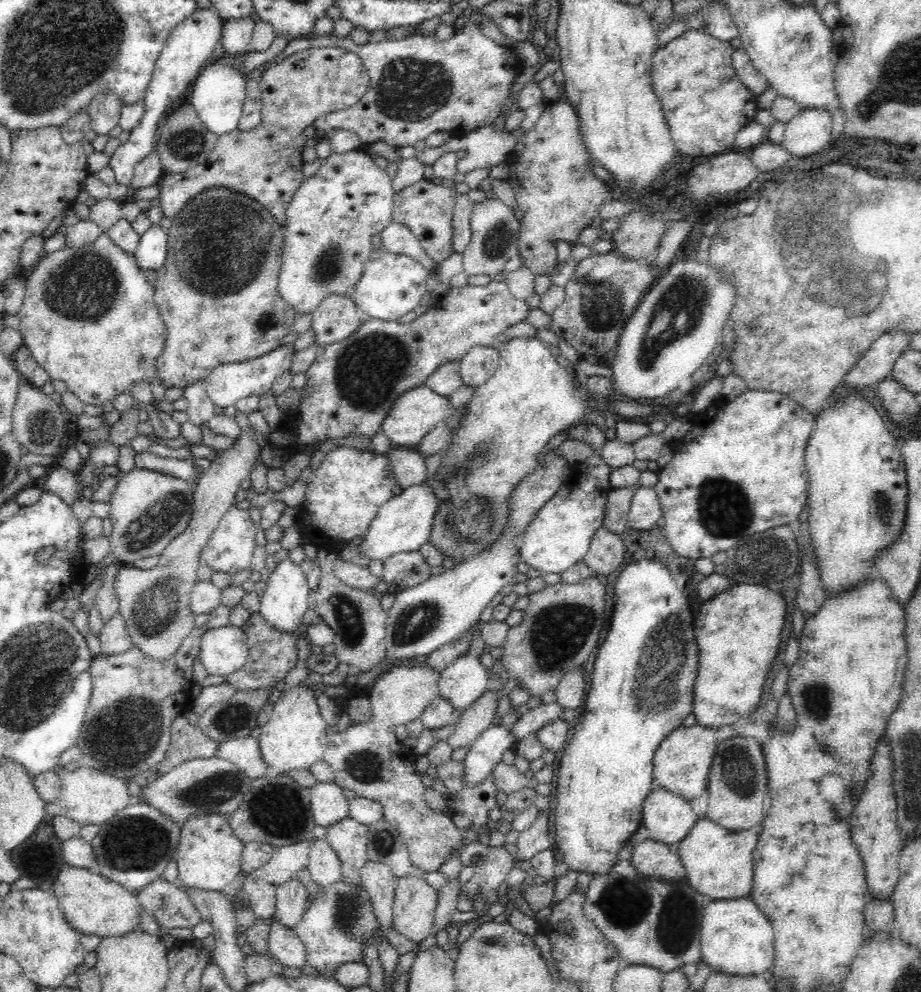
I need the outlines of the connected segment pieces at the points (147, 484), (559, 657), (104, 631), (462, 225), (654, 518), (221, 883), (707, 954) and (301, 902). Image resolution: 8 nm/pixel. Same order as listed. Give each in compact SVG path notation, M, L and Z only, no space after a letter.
M134 468L130 473L122 476L118 480L109 503L111 505L109 518L113 524L109 541L115 562L119 565L132 566L137 560L162 554L170 541L186 530L193 514L194 492L194 483L188 483L174 476L167 476L152 470Z
M595 576L586 578L576 584L559 582L546 585L546 588L529 594L530 603L523 610L520 624L511 626L506 640L500 646L502 664L509 678L517 678L519 686L527 688L530 696L541 696L549 690L556 690L562 677L574 667L584 665L594 648L600 644L600 638L606 632L606 587Z
M120 613L113 614L101 628L99 639L101 642L100 655L108 656L120 654L132 648L132 639L126 631L126 621L122 620Z
M456 193L455 205L451 224L453 227L452 245L454 253L463 253L471 241L470 216L474 202L468 197L468 193Z
M638 485L628 512L627 525L637 531L652 530L663 524L662 505L652 487Z
M222 813L188 815L181 826L179 843L173 854L173 860L177 862L177 882L180 888L184 885L198 890L223 891L242 870L244 848L244 842L234 835L228 816Z
M750 896L733 900L708 900L701 922L701 961L706 963L712 974L722 972L732 976L768 975L773 969L775 958L774 932L766 915L760 913L758 905Z
M297 877L287 880L276 890L276 911L272 920L278 920L287 928L295 928L307 910L309 894Z

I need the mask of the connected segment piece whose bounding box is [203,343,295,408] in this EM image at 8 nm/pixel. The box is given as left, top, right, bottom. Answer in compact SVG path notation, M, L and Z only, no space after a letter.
M288 343L286 345L280 345L265 355L258 356L252 360L218 365L203 380L205 382L206 392L210 399L212 399L214 406L224 408L235 405L241 398L262 395L263 393L269 392L274 380L278 379L283 372L289 370L294 353L294 345Z

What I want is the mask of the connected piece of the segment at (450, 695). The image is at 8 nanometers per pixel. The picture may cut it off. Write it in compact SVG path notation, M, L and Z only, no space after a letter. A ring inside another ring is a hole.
M462 654L452 661L440 675L439 694L452 704L457 714L469 708L482 693L486 691L486 681L489 679L487 668L480 663L480 659L470 654Z

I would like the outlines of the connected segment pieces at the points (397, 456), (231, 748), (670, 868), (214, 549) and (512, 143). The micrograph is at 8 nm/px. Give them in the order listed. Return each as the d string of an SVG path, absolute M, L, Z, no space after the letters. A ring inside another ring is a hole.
M406 447L399 450L392 448L384 456L390 461L391 468L394 469L394 478L403 490L425 482L425 457L419 451L407 450Z
M252 736L246 738L231 738L221 742L214 756L232 762L244 771L251 779L264 776L270 770L260 753L259 738Z
M652 838L635 844L629 860L642 875L666 882L687 882L686 869L676 849Z
M232 506L220 519L219 525L210 535L209 541L202 549L200 562L215 572L228 573L231 576L251 567L253 552L261 543L261 532L250 517L247 510Z
M491 124L480 126L472 132L452 137L438 148L416 151L415 157L425 165L432 165L441 154L448 151L466 149L467 155L457 160L456 173L466 174L475 168L493 167L506 162L516 146L516 137L508 131L496 130Z

